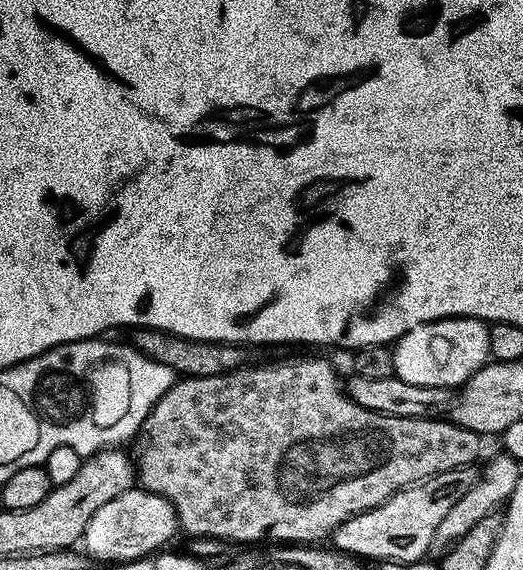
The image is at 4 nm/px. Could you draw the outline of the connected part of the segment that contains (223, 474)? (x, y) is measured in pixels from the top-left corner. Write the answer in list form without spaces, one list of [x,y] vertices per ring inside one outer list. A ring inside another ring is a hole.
[[[296,356],[293,360],[276,360],[273,364],[249,363],[243,368],[235,368],[213,376],[185,376],[177,379],[160,401],[148,411],[144,427],[139,433],[140,460],[135,461],[134,467],[138,477],[139,487],[146,492],[153,492],[167,498],[176,507],[176,518],[181,529],[189,532],[189,537],[212,537],[225,542],[237,540],[244,546],[256,546],[259,540],[268,542],[320,542],[323,538],[331,537],[339,524],[344,523],[359,512],[369,512],[384,500],[391,498],[395,492],[401,492],[421,480],[428,480],[443,472],[455,468],[467,468],[475,465],[480,456],[481,433],[463,428],[461,424],[452,423],[451,419],[440,418],[398,418],[383,416],[380,412],[371,412],[358,402],[348,397],[342,387],[342,380],[336,377],[332,364],[328,360],[319,360],[316,356]],[[181,432],[181,440],[168,440]]]

